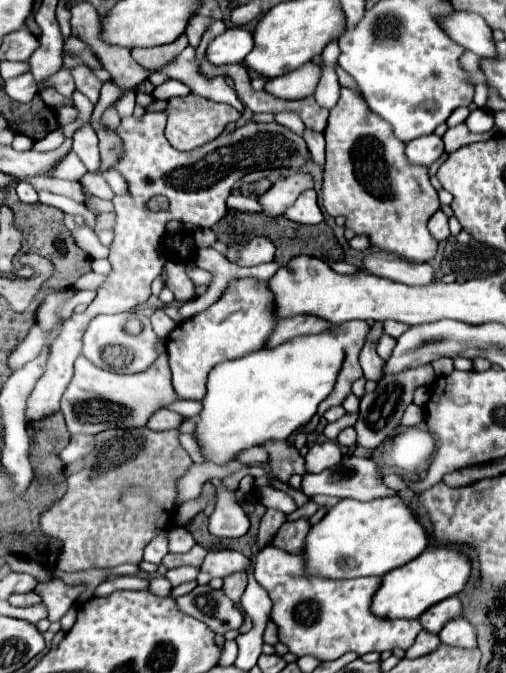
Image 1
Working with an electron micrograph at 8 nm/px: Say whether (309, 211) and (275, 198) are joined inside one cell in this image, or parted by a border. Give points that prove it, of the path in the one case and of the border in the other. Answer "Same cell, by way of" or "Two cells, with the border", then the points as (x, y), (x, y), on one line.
Two cells, with the border (285, 216), (285, 210), (288, 207), (291, 207), (296, 202), (296, 199), (298, 199), (298, 197), (302, 193), (304, 193), (304, 191), (314, 188)

